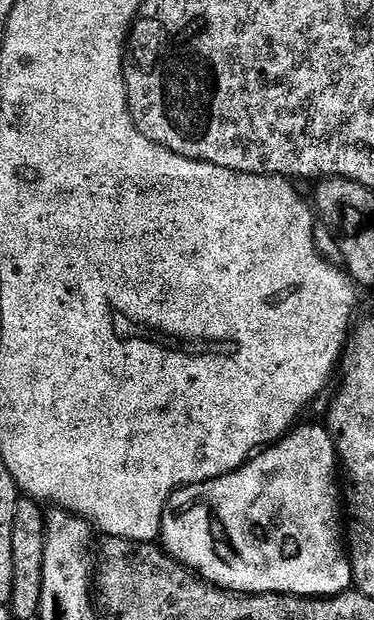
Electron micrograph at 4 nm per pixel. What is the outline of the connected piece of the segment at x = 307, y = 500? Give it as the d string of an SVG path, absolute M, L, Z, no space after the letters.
M324 425L300 426L290 430L280 442L254 454L239 469L232 470L231 473L219 476L215 480L207 480L194 486L182 486L180 490L174 490L161 517L160 541L164 549L182 566L192 570L204 581L234 594L295 594L303 598L319 598L344 594L350 589L353 586L353 563L349 561L347 546L343 541L343 526L341 530L343 510L342 507L341 510L337 507L337 474L339 478L337 448Z

